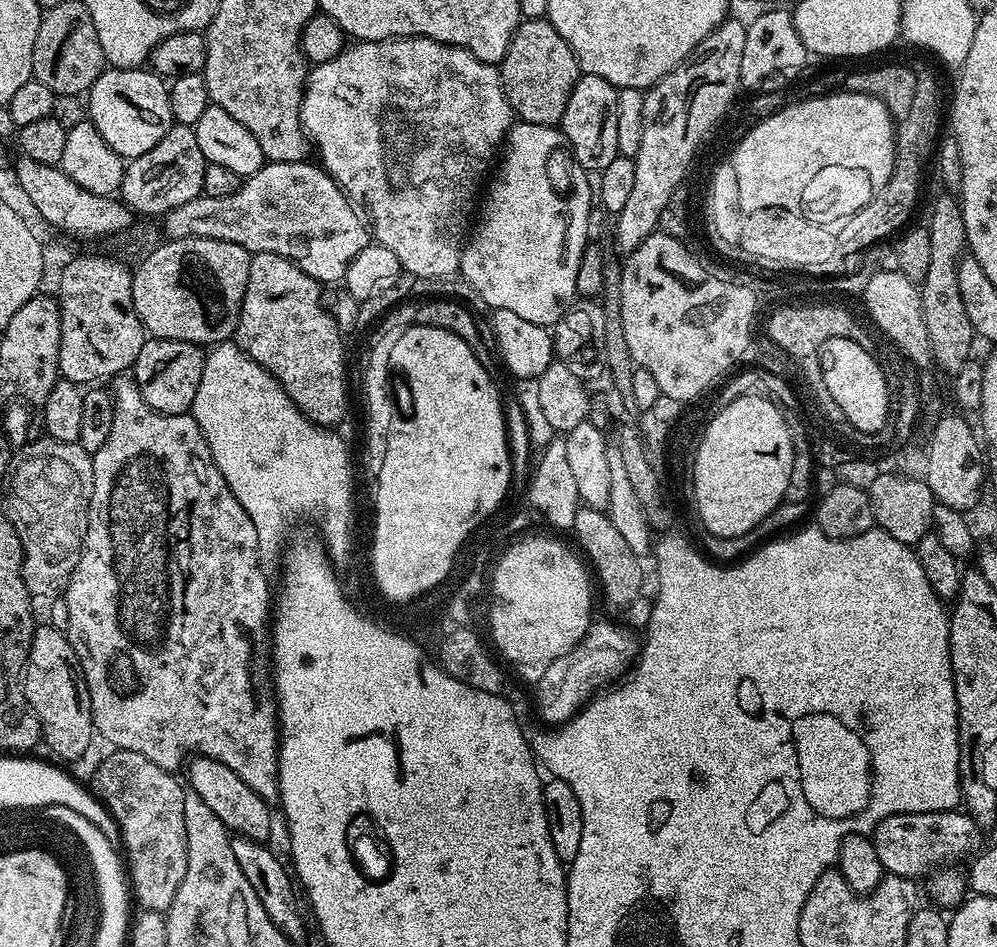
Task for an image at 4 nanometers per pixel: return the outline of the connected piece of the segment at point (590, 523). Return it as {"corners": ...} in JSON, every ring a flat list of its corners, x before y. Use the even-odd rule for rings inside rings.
{"corners":[[579,507,572,532,575,532,581,548,588,554,593,571,598,572,605,598,620,608,627,607,627,604,639,599,642,588,641,561,633,554,607,513,597,508]]}

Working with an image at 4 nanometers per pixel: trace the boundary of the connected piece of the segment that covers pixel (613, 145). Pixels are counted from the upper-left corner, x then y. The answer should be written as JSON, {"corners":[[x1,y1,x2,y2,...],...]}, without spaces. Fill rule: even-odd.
{"corners":[[581,75,570,94,570,102,566,102,566,110,562,114,558,127,563,132,568,149,571,150,572,157,578,162,578,166,582,166,585,172,606,170,606,166,610,166,610,162,614,162,614,158,620,155,618,150,618,90,610,82,606,82,606,78]]}

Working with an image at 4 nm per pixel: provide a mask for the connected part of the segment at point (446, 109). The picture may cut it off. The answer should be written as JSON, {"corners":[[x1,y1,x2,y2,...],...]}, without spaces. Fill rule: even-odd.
{"corners":[[395,36,393,40,361,40,345,47,344,51,338,54,338,58,330,58,330,62,317,64,309,71,308,81,304,83,300,121,315,155,316,152,320,155,318,157,320,167,336,179,336,185,349,200,363,209,370,221,370,232,375,243,386,246,386,250,393,252,403,271,409,272,420,282,440,280,443,276,455,277,459,273,466,233,469,231,470,221,473,219,474,209,482,192,482,181,489,175,497,159,498,149,503,145,514,123,514,113,504,93,500,69,497,65,487,64,474,58,474,54,470,54,465,48,434,42,425,36]]}

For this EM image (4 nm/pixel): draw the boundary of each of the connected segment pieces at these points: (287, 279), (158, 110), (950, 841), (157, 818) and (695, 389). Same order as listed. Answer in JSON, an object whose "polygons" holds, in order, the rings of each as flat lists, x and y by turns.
{"polygons":[[[257,252,250,262,250,278,236,327,234,342,286,390,306,418,321,426,336,426,348,412,348,380,344,377,344,342,335,318,320,297,320,281,310,278,294,262,278,254]],[[105,67,104,73,88,89,86,99,88,99,87,119,92,121,98,134,102,134,102,138,106,138,110,150,114,150,119,156,124,157,125,161,146,154,146,150,150,150,150,146,158,146,158,142,162,142,162,134,166,134,166,130,170,130,174,123,170,110,168,84,155,72,145,70,143,67]],[[953,810,899,812,880,820,876,829,870,833,870,839,874,850,877,851,878,861,887,875,917,878,916,876,924,875,927,877,941,866,955,865,955,860,960,860,963,856,971,857,977,851,976,839,980,835,981,829,967,811]],[[123,750,109,751,109,756,96,768,92,776,91,791,97,800,107,808,120,828,122,852,126,857,126,872,130,877,130,892,140,903,145,912,167,913,168,907,178,894,178,886,182,886,182,878,186,878,186,822,184,821,185,785,175,779,173,773,162,770,162,766,154,766,150,758,142,754,134,754]],[[651,232,634,251,627,253,628,261,620,272,620,332,632,355,631,363,654,374,660,395,681,402,702,395,719,381,723,368,744,348,748,327,757,323,752,316,752,296,745,291,743,282,719,280,692,257,688,246,665,232]]]}

